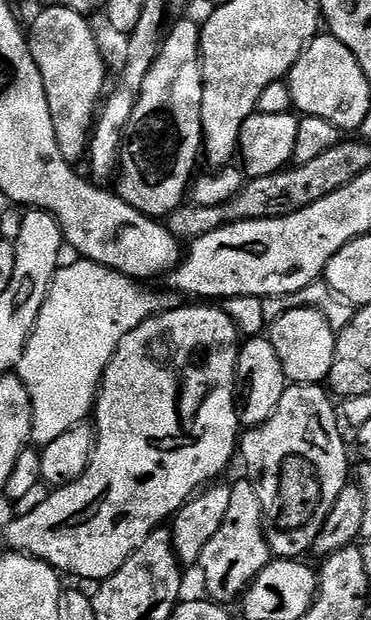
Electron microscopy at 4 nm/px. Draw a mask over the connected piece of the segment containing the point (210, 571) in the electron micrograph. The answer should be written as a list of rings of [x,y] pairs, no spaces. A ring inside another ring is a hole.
[[[243,481],[232,486],[230,509],[226,511],[226,520],[222,524],[222,528],[218,528],[218,532],[214,532],[210,544],[206,544],[206,548],[202,548],[202,556],[198,563],[198,570],[204,573],[204,586],[208,589],[207,597],[211,601],[221,604],[229,604],[228,602],[234,601],[235,598],[237,601],[248,589],[250,583],[266,569],[268,563],[274,558],[264,535],[265,524],[256,487],[251,481]]]

